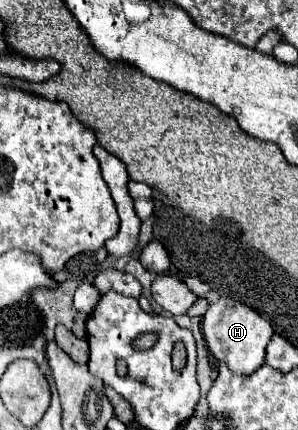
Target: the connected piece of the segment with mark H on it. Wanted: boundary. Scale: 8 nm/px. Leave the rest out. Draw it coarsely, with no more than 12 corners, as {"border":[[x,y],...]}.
{"border":[[232,298],[208,304],[208,352],[236,374],[264,364],[274,330]]}

